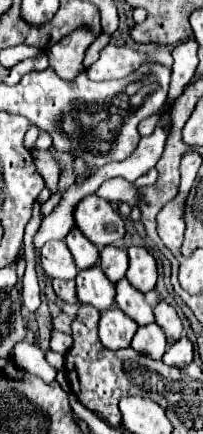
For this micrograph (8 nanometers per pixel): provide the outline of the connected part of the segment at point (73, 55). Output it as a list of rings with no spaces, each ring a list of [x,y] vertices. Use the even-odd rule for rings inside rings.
[[[80,27],[76,31],[72,31],[68,37],[60,39],[56,45],[52,45],[48,49],[48,59],[50,59],[50,67],[56,73],[62,73],[62,79],[72,81],[72,77],[76,77],[78,73],[84,71],[82,59],[86,49],[96,41],[96,35],[86,27]]]

